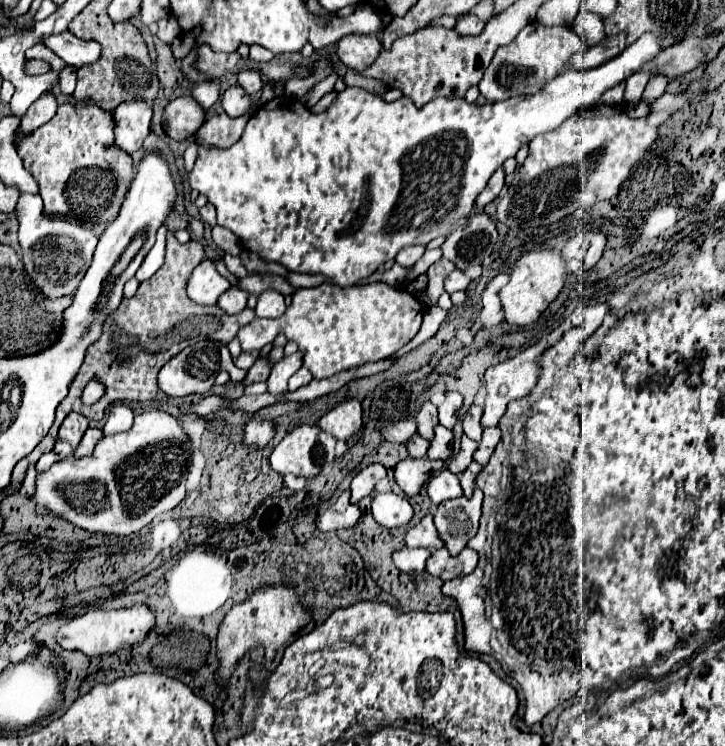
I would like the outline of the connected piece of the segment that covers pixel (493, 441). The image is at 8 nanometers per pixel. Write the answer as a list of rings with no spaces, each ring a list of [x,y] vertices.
[[[489,427],[489,429],[483,429],[483,437],[481,437],[481,443],[479,443],[479,449],[473,453],[473,459],[481,465],[485,465],[491,457],[491,453],[495,451],[497,443],[501,441],[501,429],[499,427]]]

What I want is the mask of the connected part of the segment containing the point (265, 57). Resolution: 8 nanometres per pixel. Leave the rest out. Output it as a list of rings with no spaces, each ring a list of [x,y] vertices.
[[[253,45],[251,51],[249,51],[249,59],[253,63],[269,63],[273,59],[273,53],[267,51],[267,49],[263,49],[263,47],[259,47],[259,45]]]

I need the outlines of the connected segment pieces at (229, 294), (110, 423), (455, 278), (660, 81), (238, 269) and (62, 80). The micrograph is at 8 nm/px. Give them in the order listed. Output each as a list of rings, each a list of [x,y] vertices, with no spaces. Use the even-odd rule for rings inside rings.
[[[229,287],[229,289],[219,297],[217,305],[219,305],[225,313],[229,313],[229,315],[241,313],[241,311],[247,307],[247,297],[249,297],[247,291],[243,291],[243,289],[239,289],[239,287]]]
[[[115,403],[109,409],[109,417],[107,423],[103,427],[105,435],[115,435],[115,433],[123,433],[129,431],[133,425],[133,411],[131,407],[127,407],[125,403]]]
[[[455,269],[455,271],[453,271],[453,273],[449,273],[449,277],[445,279],[445,291],[447,291],[447,293],[465,291],[469,283],[471,283],[471,281],[469,281],[469,279],[463,275],[463,271]]]
[[[661,75],[649,79],[649,83],[645,85],[645,91],[643,91],[643,97],[641,99],[647,101],[647,103],[653,103],[655,99],[659,99],[665,93],[667,83],[669,83],[669,79],[667,77],[661,77]]]
[[[225,255],[223,261],[225,261],[225,265],[227,265],[227,269],[229,269],[231,273],[235,273],[237,277],[247,277],[247,269],[245,269],[245,265],[243,265],[243,261],[241,261],[239,257]]]
[[[65,67],[61,73],[59,73],[59,89],[63,95],[71,95],[73,89],[75,89],[75,67]]]

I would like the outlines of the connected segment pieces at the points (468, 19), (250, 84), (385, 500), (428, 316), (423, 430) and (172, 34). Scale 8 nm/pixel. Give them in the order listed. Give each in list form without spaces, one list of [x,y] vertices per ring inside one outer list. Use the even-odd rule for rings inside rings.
[[[463,15],[457,25],[455,25],[455,31],[461,33],[461,35],[477,35],[481,33],[485,27],[485,23],[481,19],[477,19],[475,15]]]
[[[247,69],[239,71],[239,75],[237,75],[237,85],[241,85],[249,95],[259,93],[261,87],[263,87],[261,75],[259,75],[257,71],[247,71]]]
[[[373,491],[371,513],[379,525],[391,529],[391,527],[407,525],[413,517],[413,507],[405,497],[399,497],[393,491],[387,491],[387,493]]]
[[[437,305],[429,307],[429,309],[425,311],[425,315],[423,315],[423,325],[421,325],[419,333],[417,333],[417,335],[415,335],[407,345],[393,354],[392,357],[399,358],[405,355],[415,349],[415,347],[419,347],[423,341],[427,341],[427,337],[435,335],[435,333],[437,333],[437,329],[439,329],[439,325],[443,323],[443,319],[445,319],[445,317],[447,317],[447,311],[443,311],[441,307],[437,307]]]
[[[427,401],[421,405],[419,413],[417,413],[417,433],[423,437],[423,439],[431,439],[433,437],[433,429],[437,425],[437,407]]]
[[[167,15],[167,17],[163,17],[163,19],[157,23],[157,37],[159,37],[159,41],[171,44],[179,33],[181,33],[181,29],[179,29],[175,17],[169,17],[169,15]]]

